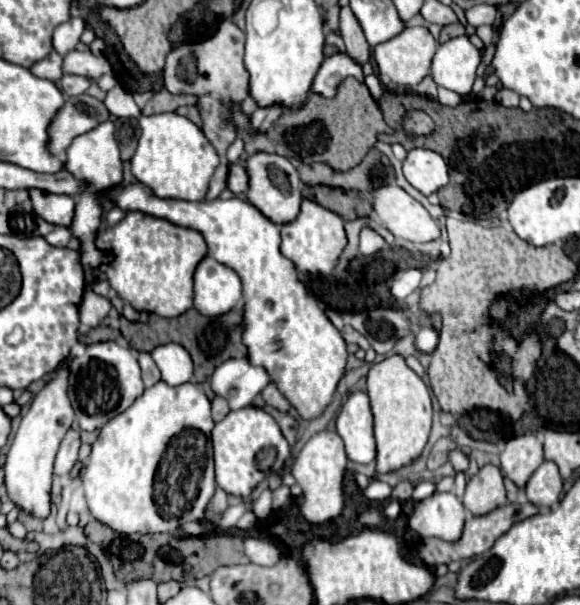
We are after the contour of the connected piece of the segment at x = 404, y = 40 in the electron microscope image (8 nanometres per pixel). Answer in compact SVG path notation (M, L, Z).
M406 27L400 35L374 47L374 59L378 63L380 75L386 75L392 83L414 87L430 73L430 61L436 53L436 39L424 27Z

